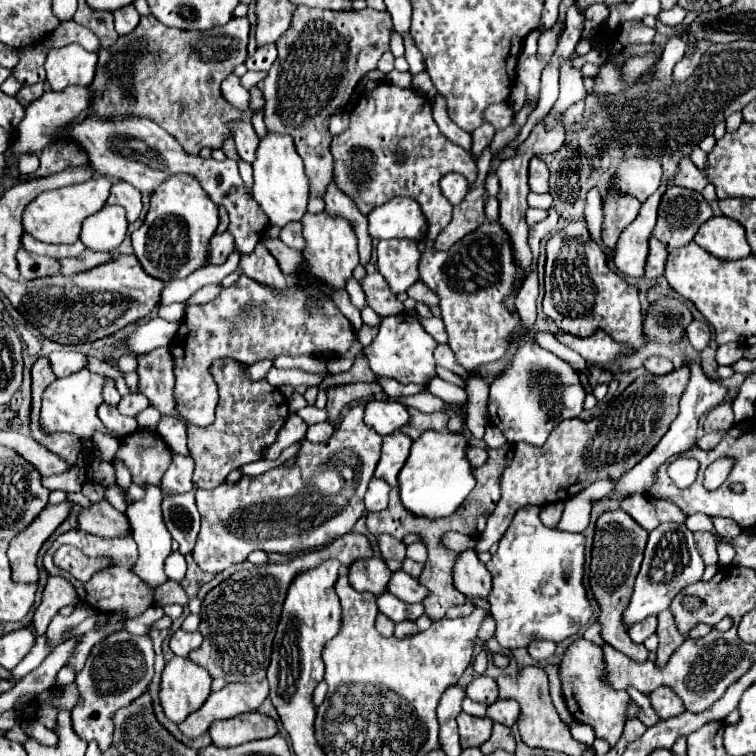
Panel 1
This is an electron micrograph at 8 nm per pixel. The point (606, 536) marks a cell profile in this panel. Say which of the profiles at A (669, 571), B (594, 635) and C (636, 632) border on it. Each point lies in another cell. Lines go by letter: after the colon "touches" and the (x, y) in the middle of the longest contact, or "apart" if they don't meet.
A: touches (634, 582)
B: touches (599, 632)
C: touches (632, 638)

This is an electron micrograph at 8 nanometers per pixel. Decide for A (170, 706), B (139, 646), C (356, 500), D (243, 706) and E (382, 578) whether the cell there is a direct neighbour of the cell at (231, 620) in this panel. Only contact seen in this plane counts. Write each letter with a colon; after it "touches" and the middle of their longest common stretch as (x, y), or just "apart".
A: touches (201, 666)
B: apart
C: touches (342, 534)
D: touches (247, 681)
E: touches (360, 559)

